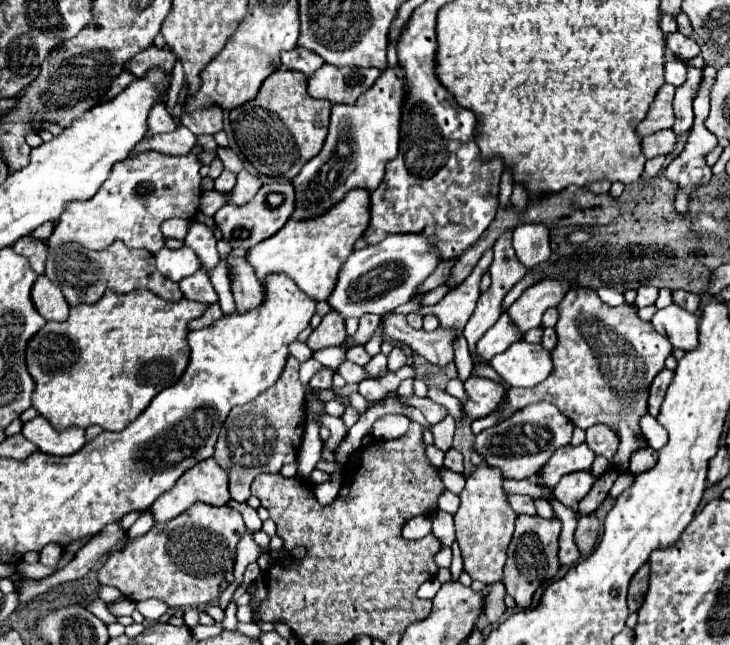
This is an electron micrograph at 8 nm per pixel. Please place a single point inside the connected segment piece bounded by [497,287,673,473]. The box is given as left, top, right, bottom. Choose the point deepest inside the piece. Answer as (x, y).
(606, 359)

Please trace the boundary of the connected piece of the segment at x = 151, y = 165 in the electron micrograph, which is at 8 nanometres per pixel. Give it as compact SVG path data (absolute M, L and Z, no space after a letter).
M145 151L117 163L105 181L105 187L101 187L93 199L85 203L69 203L53 235L47 239L49 247L77 241L87 249L99 251L109 247L113 241L123 241L127 247L157 253L165 245L165 237L159 229L165 219L183 217L191 221L197 215L201 197L199 169L201 163L195 153L173 157L157 151Z

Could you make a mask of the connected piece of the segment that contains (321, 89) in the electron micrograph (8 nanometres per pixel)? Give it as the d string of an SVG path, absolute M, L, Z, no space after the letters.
M323 65L313 77L309 77L309 95L315 99L327 99L331 103L353 105L381 73L383 71L379 69Z

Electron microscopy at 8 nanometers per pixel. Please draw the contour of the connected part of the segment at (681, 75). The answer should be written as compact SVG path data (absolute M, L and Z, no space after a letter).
M681 61L665 63L665 81L679 87L685 83L685 65Z

